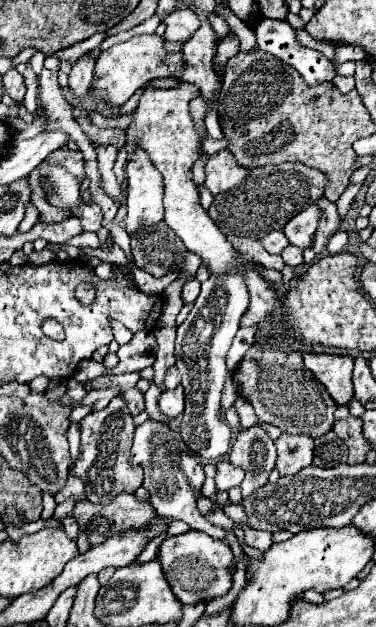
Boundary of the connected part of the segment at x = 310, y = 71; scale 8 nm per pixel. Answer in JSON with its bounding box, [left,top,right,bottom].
[255,19,335,85]

